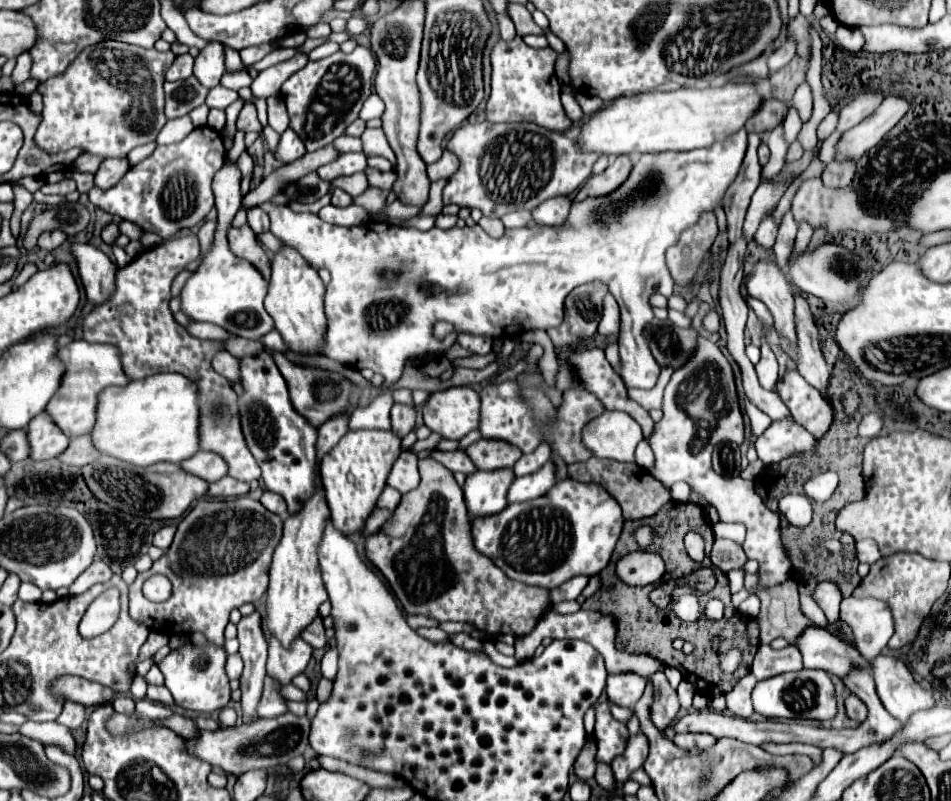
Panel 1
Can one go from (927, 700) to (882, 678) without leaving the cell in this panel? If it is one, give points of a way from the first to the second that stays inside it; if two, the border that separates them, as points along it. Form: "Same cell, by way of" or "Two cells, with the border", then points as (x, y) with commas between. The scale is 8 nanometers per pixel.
Same cell, by way of (908, 697), (898, 680)

